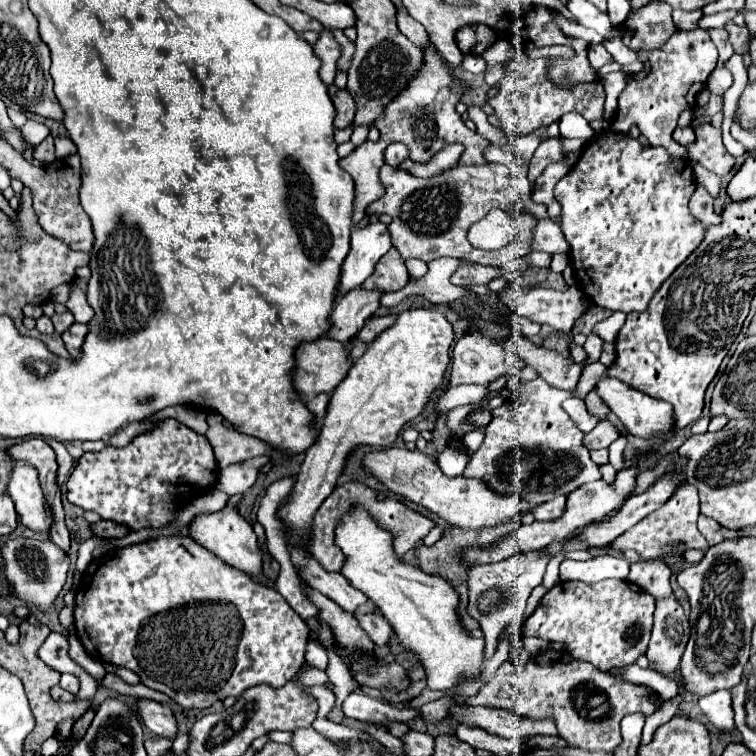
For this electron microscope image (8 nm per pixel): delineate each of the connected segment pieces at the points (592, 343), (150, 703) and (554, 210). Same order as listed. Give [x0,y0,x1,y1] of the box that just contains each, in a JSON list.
[[583,334,603,362],[135,698,177,738],[531,156,567,218]]

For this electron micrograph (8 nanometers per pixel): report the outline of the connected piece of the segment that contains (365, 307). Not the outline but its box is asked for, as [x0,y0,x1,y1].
[325,288,381,342]

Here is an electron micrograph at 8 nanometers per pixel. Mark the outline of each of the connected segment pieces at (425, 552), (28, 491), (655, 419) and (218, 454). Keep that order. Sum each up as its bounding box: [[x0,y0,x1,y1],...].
[[415,520,519,632],[7,464,53,534],[595,376,673,438],[207,412,273,466]]

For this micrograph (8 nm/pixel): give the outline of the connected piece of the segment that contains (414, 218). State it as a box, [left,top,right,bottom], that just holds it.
[367,164,513,266]

